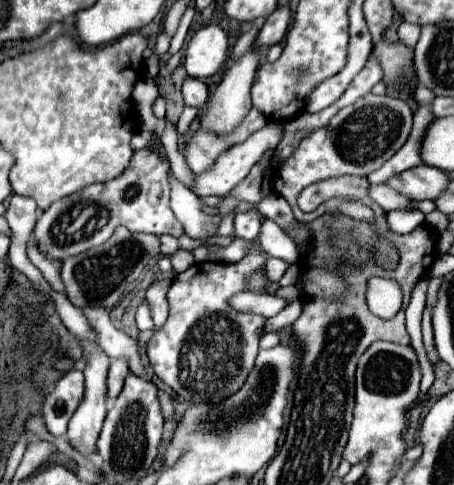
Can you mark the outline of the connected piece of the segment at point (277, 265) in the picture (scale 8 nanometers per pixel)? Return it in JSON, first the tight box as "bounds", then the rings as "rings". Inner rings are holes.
{"bounds":[266,257,288,281],"rings":[[[274,257],[266,259],[266,273],[270,281],[280,281],[286,269],[288,269],[288,263],[284,263],[282,259],[274,259]]]}

